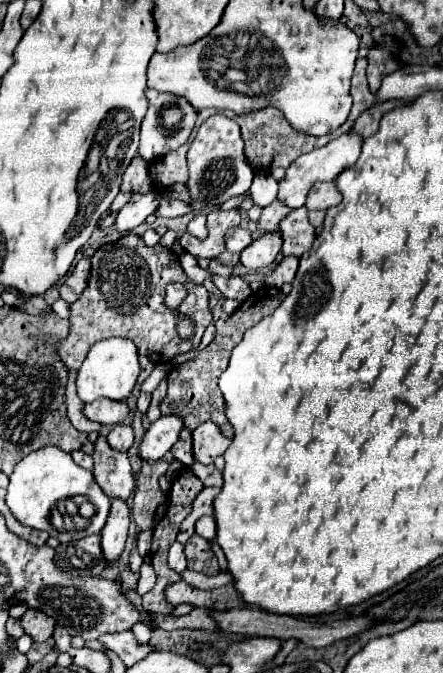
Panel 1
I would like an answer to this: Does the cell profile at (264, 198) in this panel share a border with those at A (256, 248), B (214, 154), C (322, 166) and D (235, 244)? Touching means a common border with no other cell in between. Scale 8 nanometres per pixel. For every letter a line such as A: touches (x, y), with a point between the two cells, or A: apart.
A: apart
B: touches (251, 182)
C: touches (277, 190)
D: apart

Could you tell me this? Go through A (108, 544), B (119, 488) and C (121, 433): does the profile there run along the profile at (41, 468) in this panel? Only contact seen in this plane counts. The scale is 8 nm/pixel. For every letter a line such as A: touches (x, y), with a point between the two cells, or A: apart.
A: touches (107, 516)
B: touches (100, 486)
C: apart

